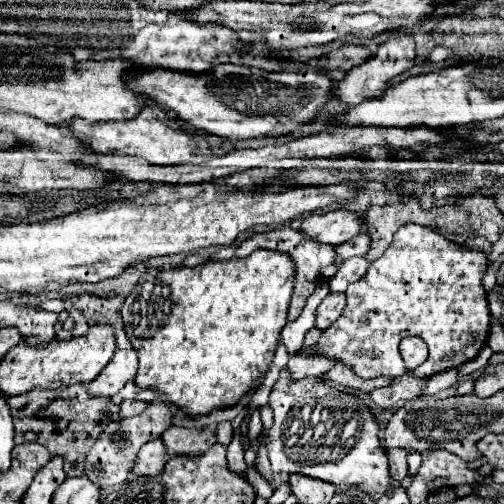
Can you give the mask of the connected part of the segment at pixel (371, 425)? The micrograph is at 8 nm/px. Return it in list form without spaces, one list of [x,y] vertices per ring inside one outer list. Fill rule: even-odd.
[[[281,369],[269,395],[273,427],[267,433],[267,451],[273,467],[273,489],[287,481],[287,473],[301,473],[333,483],[337,489],[361,485],[377,501],[391,485],[389,461],[379,441],[379,423],[369,407],[355,395],[331,387],[321,377],[293,379],[289,369]]]

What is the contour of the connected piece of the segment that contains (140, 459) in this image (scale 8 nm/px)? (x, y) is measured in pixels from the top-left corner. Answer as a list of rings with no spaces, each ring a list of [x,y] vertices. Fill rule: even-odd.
[[[161,437],[153,439],[151,443],[143,445],[139,455],[137,455],[137,461],[135,461],[135,467],[133,471],[137,475],[151,475],[151,477],[157,477],[161,475],[165,463],[167,463],[167,447],[163,443]]]

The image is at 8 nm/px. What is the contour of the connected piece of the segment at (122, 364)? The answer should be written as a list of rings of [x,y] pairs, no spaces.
[[[133,347],[129,349],[117,349],[113,359],[105,365],[101,375],[97,375],[91,385],[89,393],[91,395],[103,395],[103,397],[113,397],[127,381],[131,381],[137,373],[137,351]]]

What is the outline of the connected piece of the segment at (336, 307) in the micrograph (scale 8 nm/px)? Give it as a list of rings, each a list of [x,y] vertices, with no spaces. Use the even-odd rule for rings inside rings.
[[[329,293],[319,309],[317,309],[317,321],[315,321],[315,327],[319,329],[327,329],[345,309],[347,305],[347,299],[345,299],[345,293]]]

